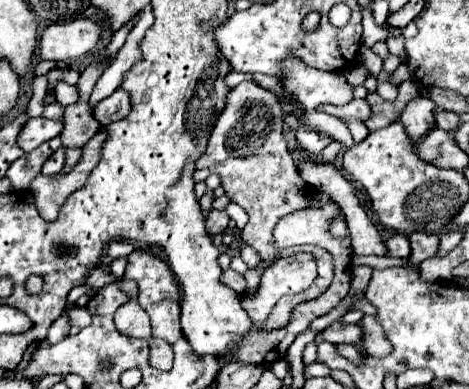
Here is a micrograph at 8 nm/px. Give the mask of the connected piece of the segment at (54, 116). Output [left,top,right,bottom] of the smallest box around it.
[43,102,65,122]

